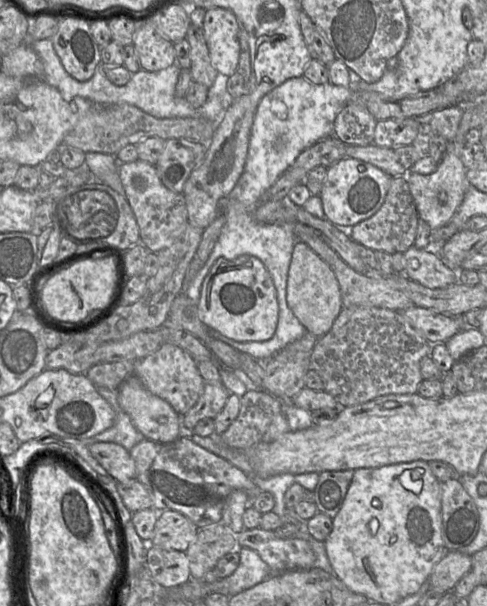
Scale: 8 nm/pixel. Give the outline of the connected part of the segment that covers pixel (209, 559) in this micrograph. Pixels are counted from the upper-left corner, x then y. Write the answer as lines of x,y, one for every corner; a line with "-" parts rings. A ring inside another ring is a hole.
218,523
198,529
195,540
185,551
189,561
190,577
202,579
222,556
231,551
239,552
239,545
237,536
228,527

